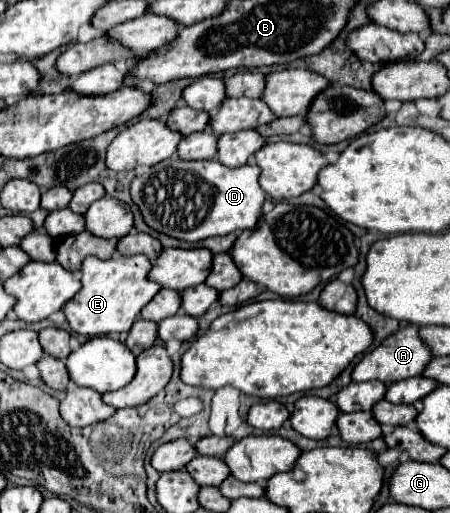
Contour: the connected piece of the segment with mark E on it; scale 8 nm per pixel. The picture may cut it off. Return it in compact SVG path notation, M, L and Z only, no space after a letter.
M118 255L112 259L98 259L98 257L86 257L82 263L82 289L64 305L66 319L70 327L80 333L80 335L108 335L108 333L122 333L132 327L136 317L140 315L142 307L152 301L152 297L162 289L160 283L154 283L148 279L148 273L152 269L152 263L144 255L134 255L134 257L124 257Z

